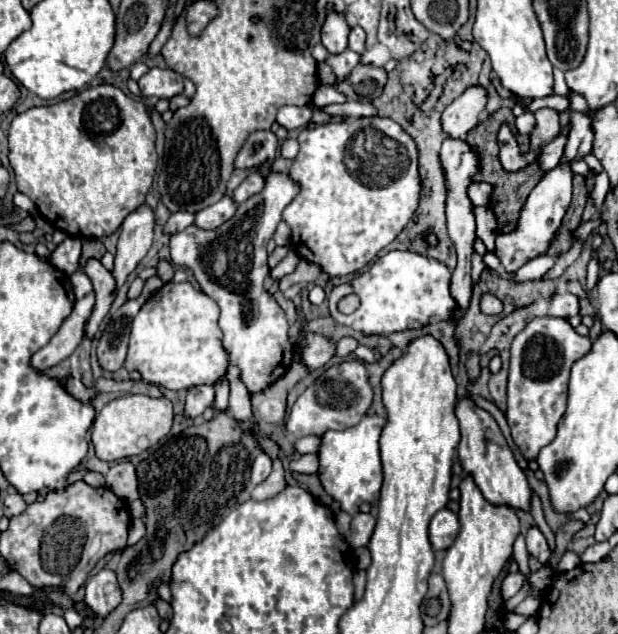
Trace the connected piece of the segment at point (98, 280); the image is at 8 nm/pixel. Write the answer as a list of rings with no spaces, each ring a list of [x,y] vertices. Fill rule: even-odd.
[[[89,259],[89,263],[83,267],[83,271],[89,275],[95,295],[97,295],[97,303],[95,303],[95,311],[91,313],[91,319],[87,323],[87,337],[91,339],[95,335],[95,331],[99,329],[99,323],[103,321],[103,317],[109,313],[113,301],[115,301],[115,279],[113,275],[97,261],[97,259]]]

